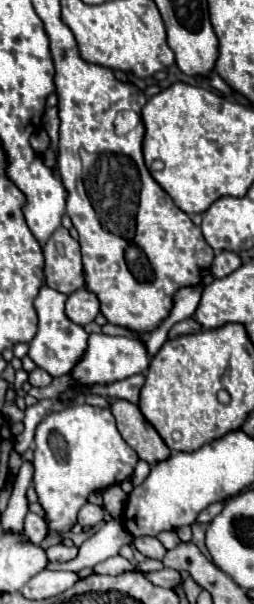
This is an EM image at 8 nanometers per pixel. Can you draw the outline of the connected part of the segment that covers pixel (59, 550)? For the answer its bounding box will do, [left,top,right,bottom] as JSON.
[47,545,77,563]

